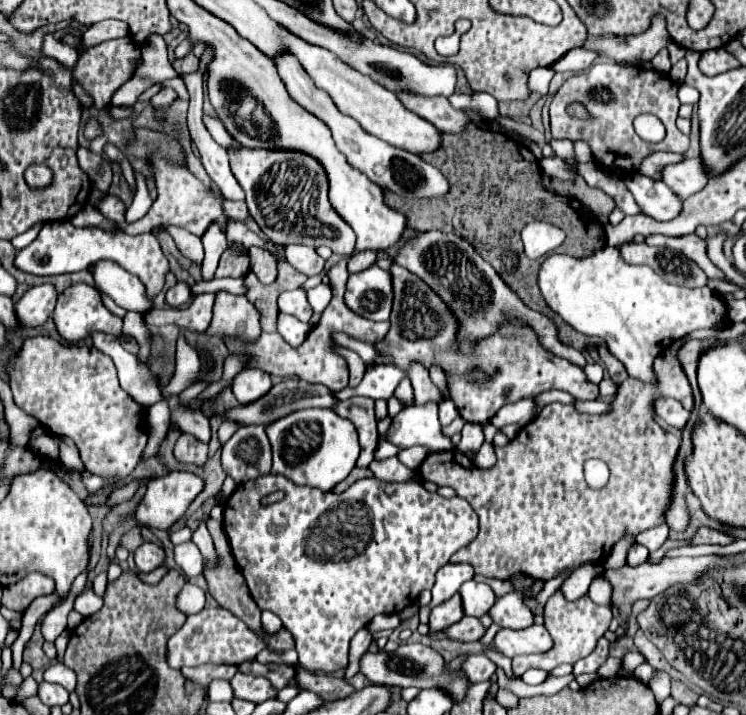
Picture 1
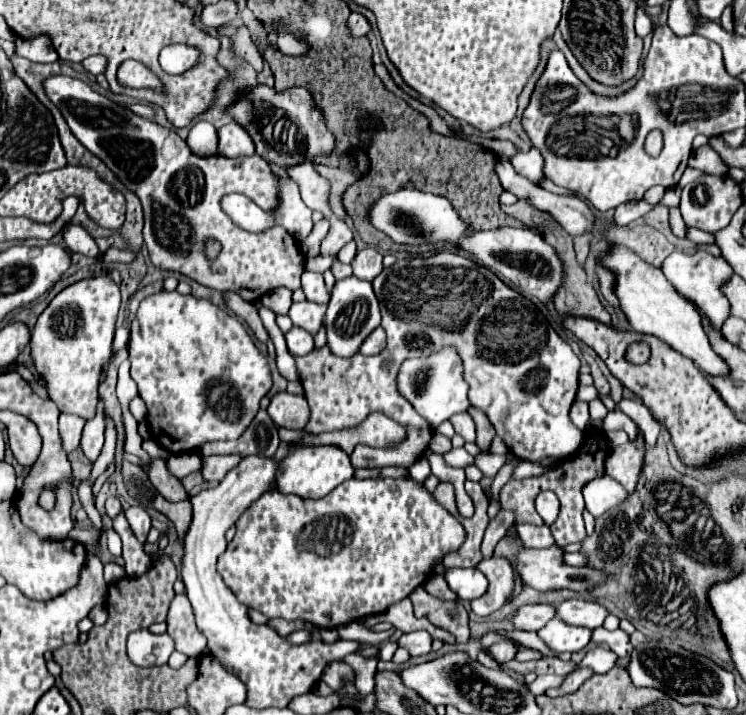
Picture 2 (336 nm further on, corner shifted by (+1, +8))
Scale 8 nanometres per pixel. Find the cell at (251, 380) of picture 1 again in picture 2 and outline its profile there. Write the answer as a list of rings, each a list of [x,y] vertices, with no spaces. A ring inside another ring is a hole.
[[[286,391],[272,397],[268,413],[284,429],[304,429],[310,419],[310,407],[304,395],[290,395]]]

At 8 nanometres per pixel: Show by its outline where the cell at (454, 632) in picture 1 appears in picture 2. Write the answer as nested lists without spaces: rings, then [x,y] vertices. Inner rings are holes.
[[[524,605],[516,611],[512,623],[516,629],[540,631],[554,617],[556,617],[554,605]]]

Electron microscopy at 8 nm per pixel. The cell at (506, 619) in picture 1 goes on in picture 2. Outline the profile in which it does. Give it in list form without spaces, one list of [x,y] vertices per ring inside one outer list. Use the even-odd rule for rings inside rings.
[[[568,599],[562,605],[556,607],[558,617],[570,625],[582,625],[588,629],[596,629],[604,623],[604,619],[610,615],[610,611],[596,603],[596,601],[586,601],[586,599]]]

